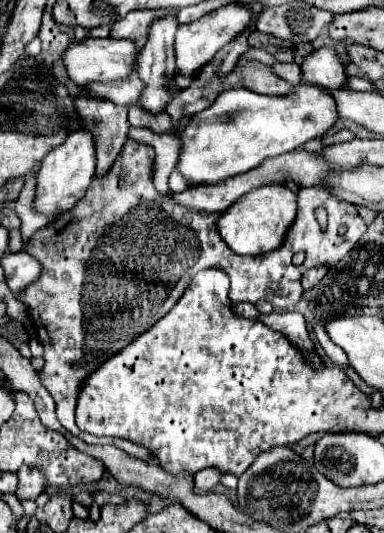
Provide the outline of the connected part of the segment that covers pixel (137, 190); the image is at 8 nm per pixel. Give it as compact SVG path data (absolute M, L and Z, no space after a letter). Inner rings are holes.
M126 141L118 159L112 163L110 171L104 177L94 175L92 185L86 191L86 199L78 201L68 213L58 215L46 227L34 231L34 235L26 241L24 249L34 259L38 259L38 263L42 265L42 273L34 283L30 283L30 287L22 291L22 295L16 295L16 299L26 305L28 315L34 321L38 341L44 347L46 363L44 363L44 369L40 371L40 383L50 391L50 395L56 401L58 421L70 433L74 433L86 443L92 443L92 445L110 443L128 451L130 455L142 461L152 459L146 447L140 447L136 443L116 439L116 437L94 437L78 429L74 421L74 409L78 403L76 399L78 399L78 391L82 389L82 383L102 363L106 363L106 359L120 353L126 345L130 345L144 331L148 331L156 321L160 321L178 303L178 299L182 297L184 289L188 287L196 271L222 269L224 273L228 273L232 303L240 303L240 301L258 303L260 299L264 299L272 303L276 311L284 311L302 299L304 289L300 285L300 279L304 271L320 263L330 263L330 265L338 263L366 231L366 225L360 219L358 209L354 205L334 199L330 191L322 191L322 187L308 187L308 189L298 191L298 217L292 223L284 245L270 255L242 257L230 251L226 243L222 243L222 237L216 225L220 215L210 215L206 211L190 211L188 207L174 203L172 197L160 195L154 189L152 169L154 169L154 149L148 145L140 145L136 141ZM320 207L326 209L328 213L326 227L322 227L316 219L316 209ZM342 227L346 227L346 233L340 235ZM296 253L306 255L304 265L300 267L292 265L292 257Z

